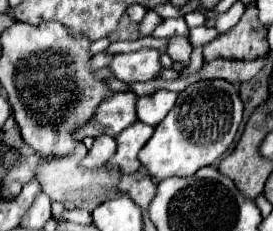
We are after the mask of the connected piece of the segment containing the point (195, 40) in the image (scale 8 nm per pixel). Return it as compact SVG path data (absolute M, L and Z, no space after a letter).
M196 27L190 29L189 41L193 47L204 46L206 43L217 38L219 33L214 28Z

